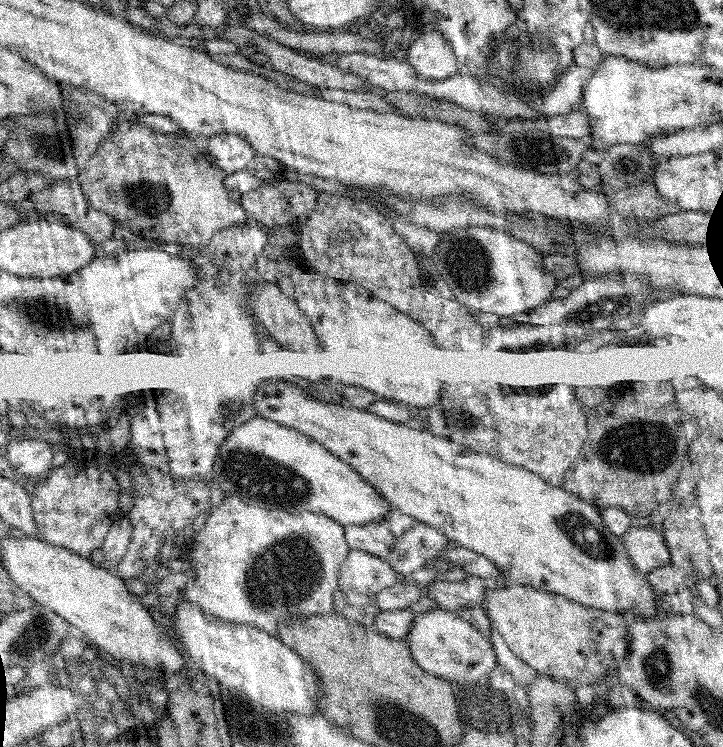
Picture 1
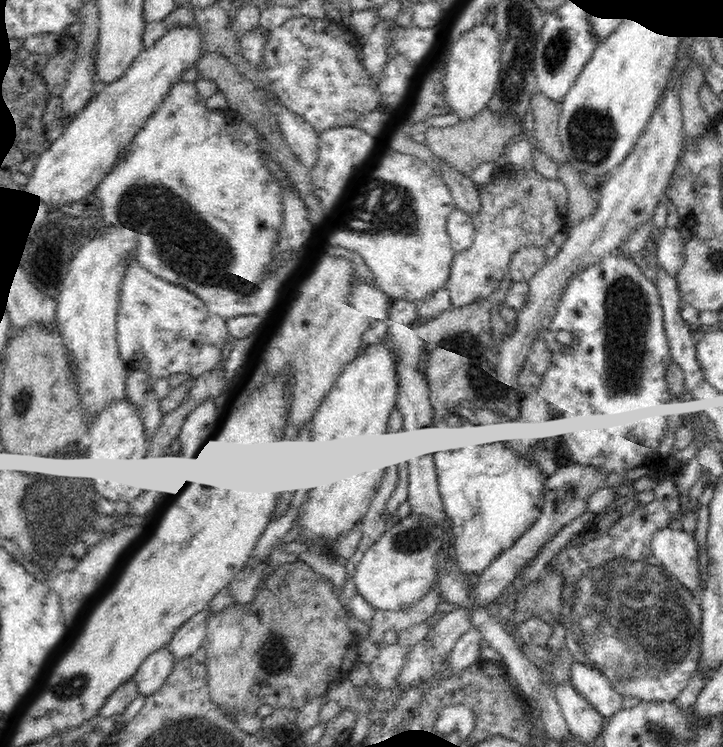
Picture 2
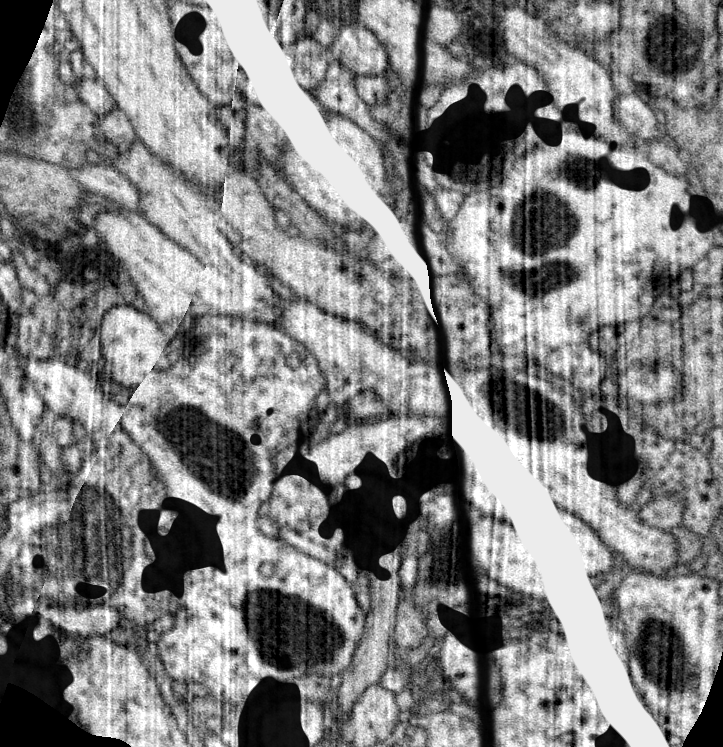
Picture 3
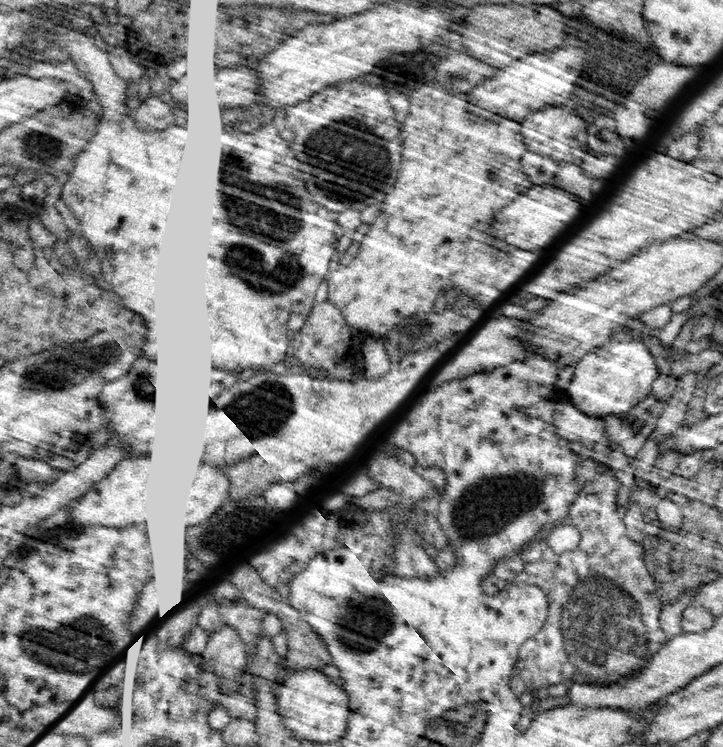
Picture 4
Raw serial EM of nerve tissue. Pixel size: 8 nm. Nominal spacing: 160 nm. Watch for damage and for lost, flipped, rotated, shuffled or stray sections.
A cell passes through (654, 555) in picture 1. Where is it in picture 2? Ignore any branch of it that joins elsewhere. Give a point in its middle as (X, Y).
(150, 675)

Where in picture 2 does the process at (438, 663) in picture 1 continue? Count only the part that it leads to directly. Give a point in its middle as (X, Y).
(119, 445)

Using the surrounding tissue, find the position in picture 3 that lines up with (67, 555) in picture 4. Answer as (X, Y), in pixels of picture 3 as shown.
(542, 626)

